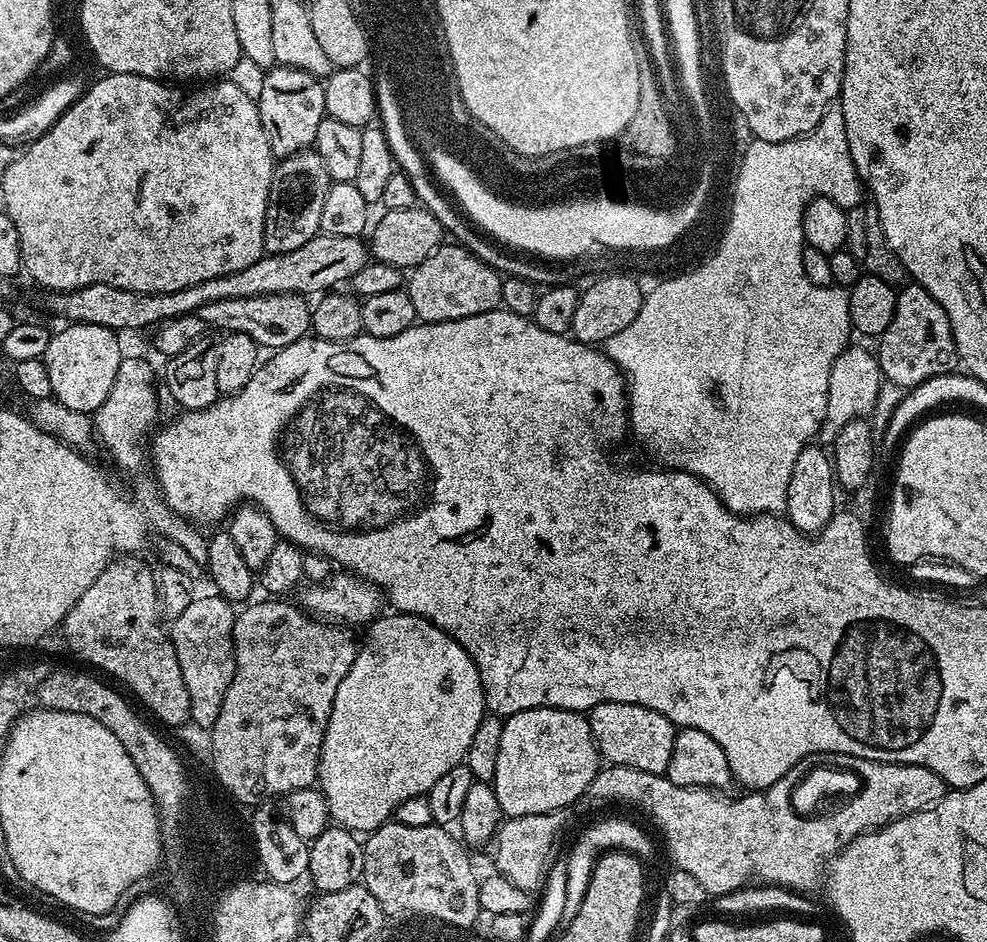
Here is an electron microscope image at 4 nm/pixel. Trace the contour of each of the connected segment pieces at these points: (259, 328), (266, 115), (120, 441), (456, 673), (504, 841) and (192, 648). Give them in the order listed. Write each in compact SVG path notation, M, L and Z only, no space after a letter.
M292 293L222 299L219 302L206 303L199 309L197 316L202 323L212 325L220 329L220 332L248 334L266 350L292 345L303 339L311 329L311 307L307 299Z
M273 66L265 71L262 94L256 105L273 157L293 156L315 145L318 122L322 122L326 115L324 86L317 77L297 68Z
M125 355L118 366L118 374L114 378L114 386L102 402L102 406L94 413L94 432L106 447L112 451L116 464L120 468L140 468L146 464L146 445L150 440L156 420L156 385L158 372L152 369L148 360L140 356Z
M403 614L388 615L392 616L381 615L367 625L368 637L362 640L357 647L354 662L350 666L350 670L346 670L346 678L342 678L342 682L338 682L338 690L334 694L334 702L330 710L330 722L326 726L326 734L320 751L320 765L316 771L318 787L320 793L324 795L329 817L339 827L347 828L349 832L357 834L370 833L375 828L379 828L381 824L389 823L393 819L397 806L406 802L406 798L427 796L429 790L434 786L434 782L438 782L438 778L442 778L442 774L446 774L448 771L454 770L454 766L464 763L464 756L470 750L470 742L474 742L474 734L478 731L478 722L482 722L482 718L486 714L484 687L470 654L466 654L466 650L462 650L462 646L458 646L458 642L454 642L454 638L450 638L450 634L446 634L426 618Z
M558 811L505 819L496 829L494 839L491 841L492 860L496 863L495 871L510 878L510 882L514 882L518 890L536 894L556 860L556 851L560 848L560 839L563 838L564 827L568 824L564 816L567 815L563 811Z
M219 594L211 595L197 595L170 624L170 639L176 647L182 682L186 682L186 694L190 694L190 720L209 730L218 722L222 698L226 698L226 690L234 678L236 650L232 646L232 631L237 617L229 601Z

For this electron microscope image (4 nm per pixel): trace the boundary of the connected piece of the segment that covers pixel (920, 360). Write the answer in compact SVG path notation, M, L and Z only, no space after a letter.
M908 282L897 291L894 318L890 326L878 337L880 352L878 359L883 379L896 384L903 390L917 387L920 383L939 375L955 373L958 368L956 343L946 318L946 310L930 298L930 294L921 284Z

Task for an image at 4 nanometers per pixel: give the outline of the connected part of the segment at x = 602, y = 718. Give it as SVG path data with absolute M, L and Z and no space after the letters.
M602 702L586 715L596 739L596 749L609 765L634 766L634 770L650 774L667 773L670 754L674 754L674 738L678 729L665 716L646 706L618 702Z

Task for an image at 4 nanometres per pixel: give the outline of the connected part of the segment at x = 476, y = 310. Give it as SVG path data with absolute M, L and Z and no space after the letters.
M444 242L434 254L430 254L430 258L411 269L406 280L406 291L410 302L414 302L417 321L426 324L450 322L497 311L501 307L502 276L460 244Z

